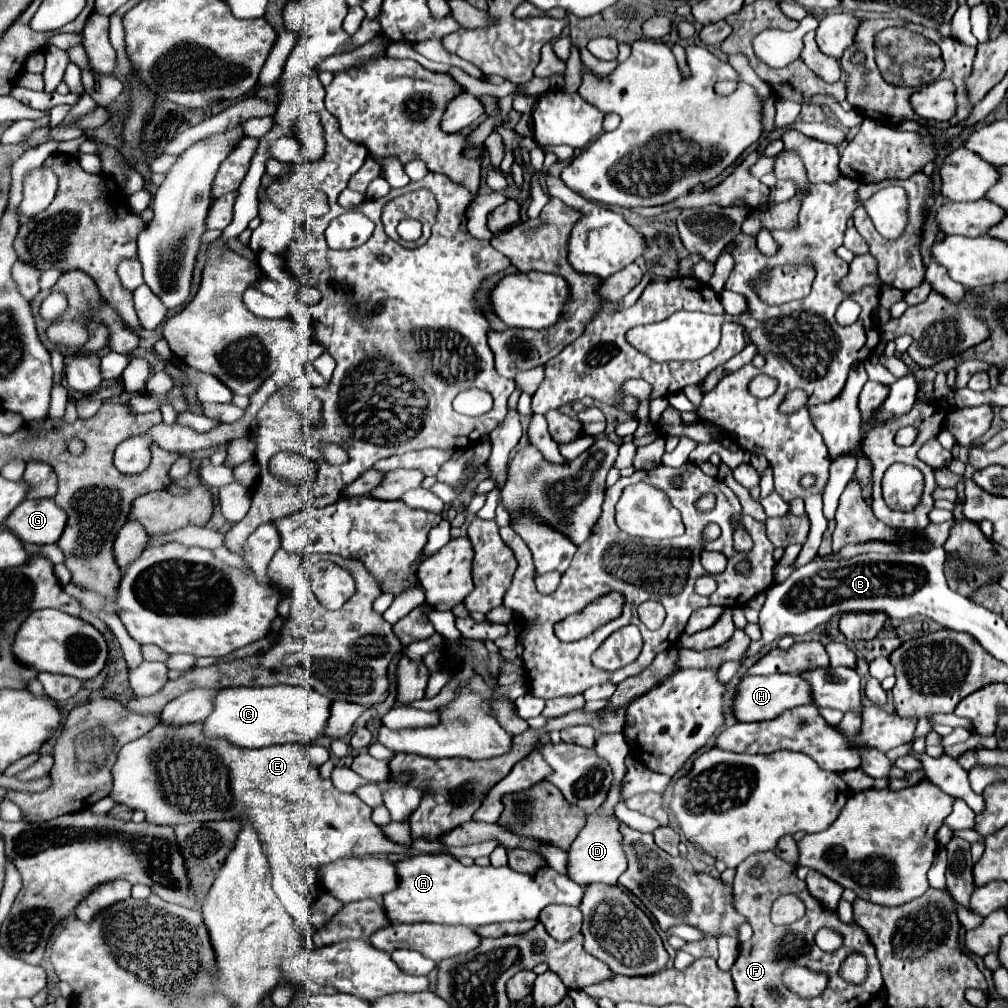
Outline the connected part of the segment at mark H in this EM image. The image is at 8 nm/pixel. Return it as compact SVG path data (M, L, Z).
M771 674L771 676L747 676L739 688L733 702L733 710L739 722L761 722L777 718L789 708L805 706L813 702L813 694L809 684L801 676L787 676L787 674Z

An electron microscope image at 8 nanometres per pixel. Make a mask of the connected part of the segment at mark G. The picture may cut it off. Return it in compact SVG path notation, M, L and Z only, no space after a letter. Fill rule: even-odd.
M41 498L21 502L3 522L3 528L13 530L23 542L55 544L65 528L65 522L65 510L57 506L53 498Z

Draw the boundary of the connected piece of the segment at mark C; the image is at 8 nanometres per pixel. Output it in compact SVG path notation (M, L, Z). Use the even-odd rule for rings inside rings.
M305 686L271 688L223 688L215 696L215 708L205 724L205 734L225 738L235 746L263 748L273 744L311 744L325 732L331 712L331 700Z

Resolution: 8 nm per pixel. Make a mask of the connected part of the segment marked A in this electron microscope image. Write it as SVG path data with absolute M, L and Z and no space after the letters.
M417 854L405 858L397 864L399 886L397 890L383 896L383 906L389 912L393 922L437 922L437 924L463 924L469 928L479 928L493 922L507 922L507 920L537 920L539 912L549 904L569 904L579 906L583 888L561 876L557 872L541 870L541 874L523 874L515 872L509 866L463 866L449 854Z

